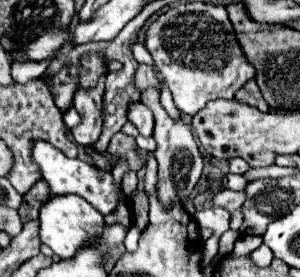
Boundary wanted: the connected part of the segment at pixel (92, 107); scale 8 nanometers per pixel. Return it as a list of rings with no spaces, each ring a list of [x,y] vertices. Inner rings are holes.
[[[98,84],[94,92],[76,92],[74,94],[74,108],[80,114],[80,124],[72,128],[72,136],[78,144],[88,146],[94,144],[102,134],[102,98],[104,98],[104,84]]]

